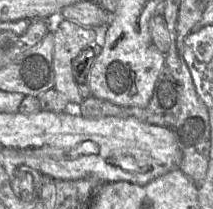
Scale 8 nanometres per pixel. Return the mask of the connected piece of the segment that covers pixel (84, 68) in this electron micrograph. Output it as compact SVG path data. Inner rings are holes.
M107 26L95 28L97 29L97 37L95 41L80 52L72 64L72 71L76 84L84 99L92 95L89 87L90 70L97 57L102 52L102 47L105 44L106 28Z

